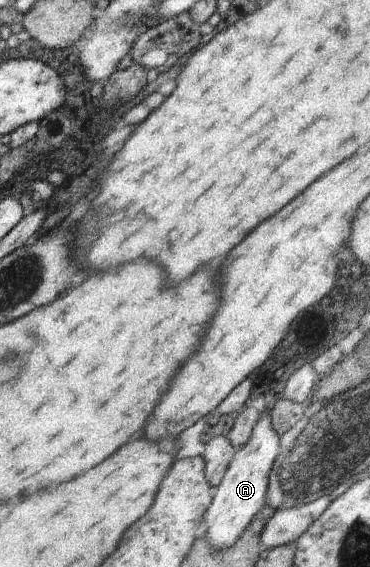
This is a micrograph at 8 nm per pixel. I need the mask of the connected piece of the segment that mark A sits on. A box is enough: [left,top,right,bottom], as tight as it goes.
[199,411,279,550]

